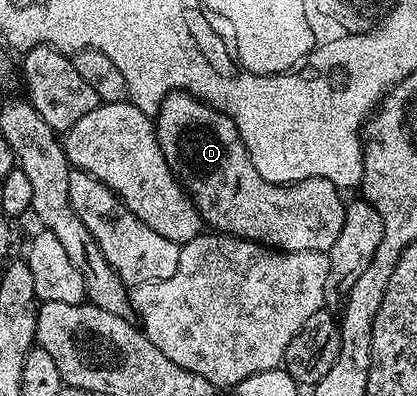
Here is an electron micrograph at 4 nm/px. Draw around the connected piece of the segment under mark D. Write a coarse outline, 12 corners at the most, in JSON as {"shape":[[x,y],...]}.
{"shape":[[184,90],[158,143],[211,231],[328,252],[346,202],[265,182],[227,114]]}

